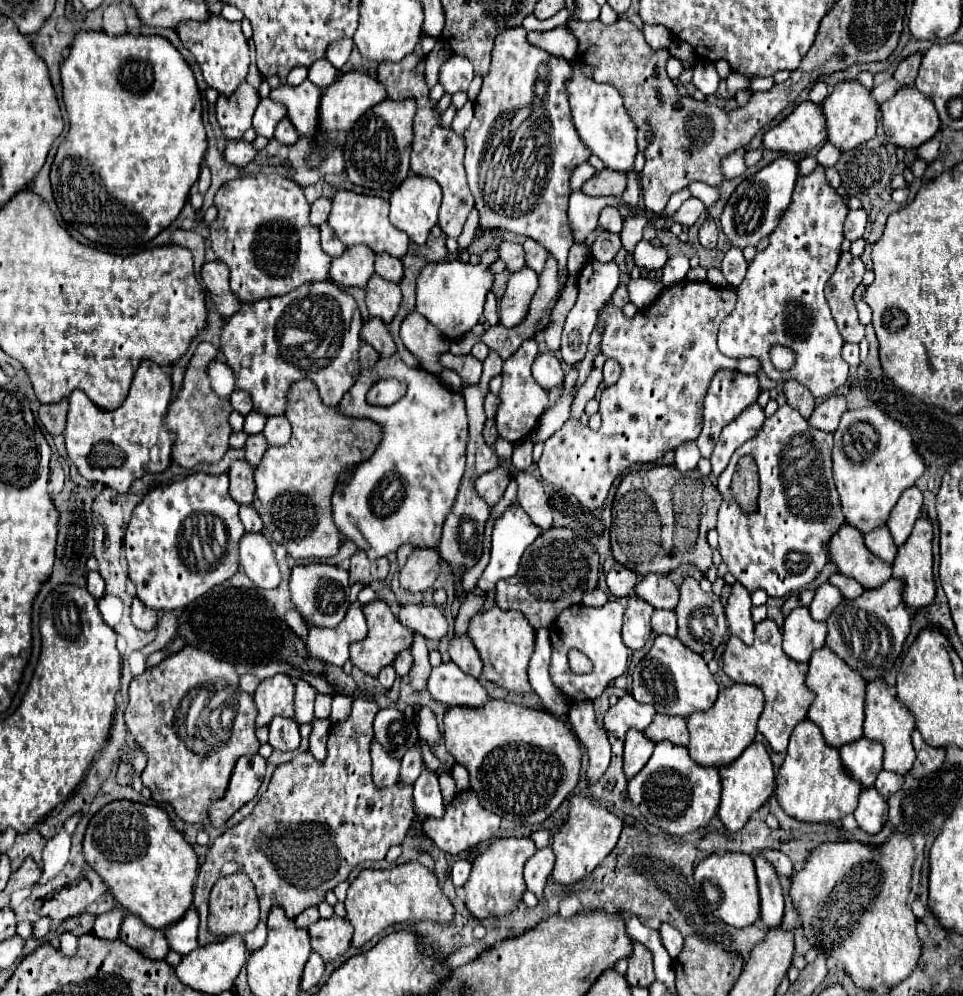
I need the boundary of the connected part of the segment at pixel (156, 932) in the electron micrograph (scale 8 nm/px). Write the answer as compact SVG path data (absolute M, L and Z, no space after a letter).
M126 915L120 927L120 939L146 955L148 959L164 959L170 951L164 933L160 929L152 929L142 923L136 915Z

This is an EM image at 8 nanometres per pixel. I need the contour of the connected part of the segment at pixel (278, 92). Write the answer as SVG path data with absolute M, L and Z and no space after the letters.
M308 79L298 87L282 85L270 91L270 99L282 103L288 111L288 119L300 135L312 137L318 127L318 107L320 107L322 89L310 83Z

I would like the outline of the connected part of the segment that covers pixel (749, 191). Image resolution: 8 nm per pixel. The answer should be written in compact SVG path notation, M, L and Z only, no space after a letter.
M788 157L776 159L774 163L754 173L752 177L744 179L726 201L722 217L720 217L722 231L728 237L728 241L738 249L746 249L750 245L756 247L760 239L768 237L776 229L786 207L790 205L796 179L798 179L798 167Z

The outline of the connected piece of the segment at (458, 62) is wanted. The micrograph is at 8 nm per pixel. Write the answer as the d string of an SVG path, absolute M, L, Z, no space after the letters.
M450 55L450 59L446 59L440 69L438 81L448 95L468 91L468 85L472 81L472 63L462 55Z

